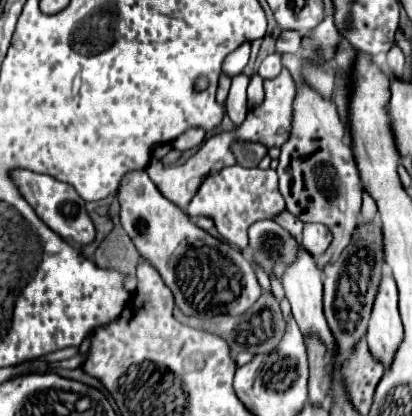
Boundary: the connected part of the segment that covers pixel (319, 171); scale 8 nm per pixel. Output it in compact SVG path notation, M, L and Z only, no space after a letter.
M282 55L282 65L296 81L296 101L292 135L280 149L282 153L276 169L280 177L280 193L286 199L286 209L300 221L324 223L332 231L334 239L328 251L318 259L318 267L322 267L350 243L350 237L356 231L362 207L360 173L352 155L348 133L344 131L344 123L340 121L332 99L324 101L316 91L300 81L302 63L296 55Z

